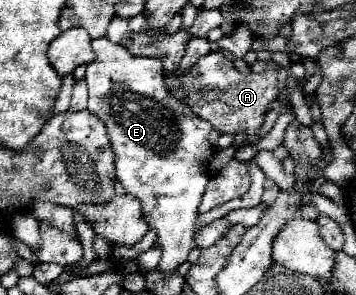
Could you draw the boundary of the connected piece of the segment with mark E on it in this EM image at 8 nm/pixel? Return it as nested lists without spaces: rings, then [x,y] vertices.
[[[107,37],[95,39],[91,47],[95,61],[87,65],[85,73],[89,87],[87,109],[105,123],[115,153],[117,181],[141,201],[145,221],[157,231],[157,245],[163,249],[159,269],[171,273],[187,261],[187,253],[195,247],[193,225],[219,133],[165,91],[161,59],[131,55]]]

